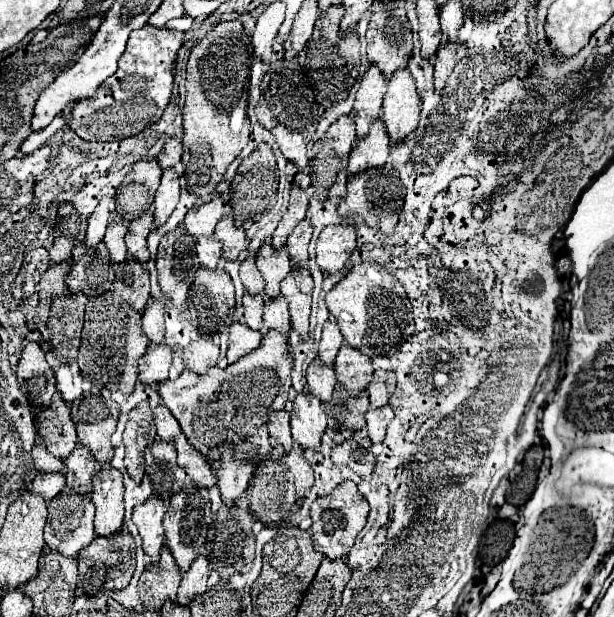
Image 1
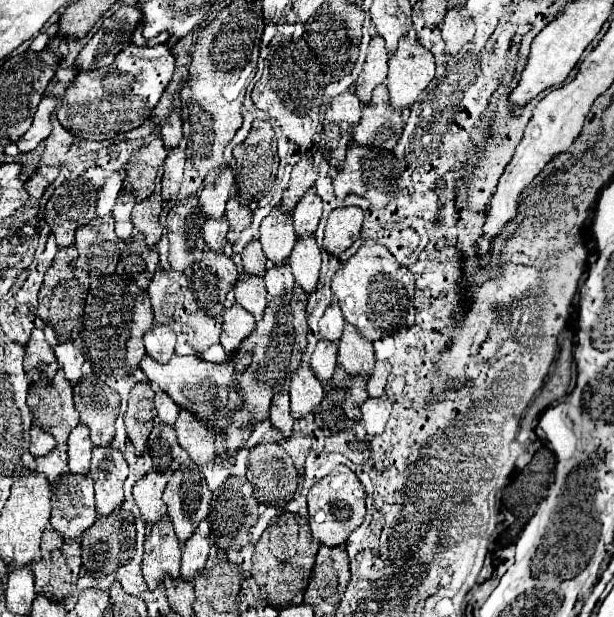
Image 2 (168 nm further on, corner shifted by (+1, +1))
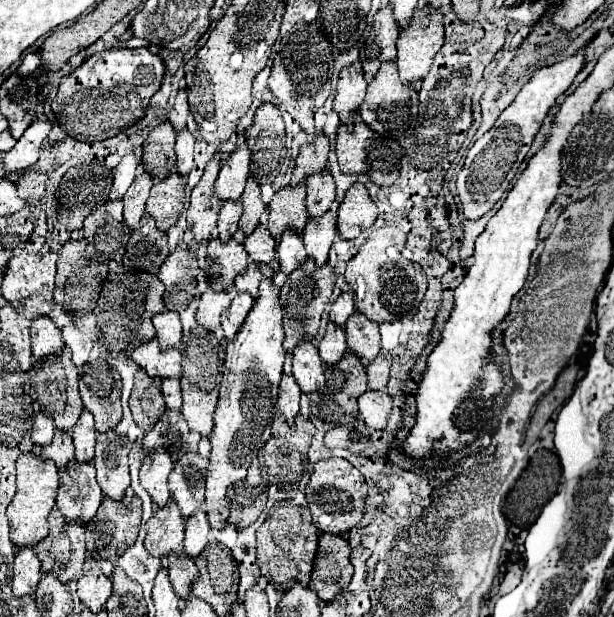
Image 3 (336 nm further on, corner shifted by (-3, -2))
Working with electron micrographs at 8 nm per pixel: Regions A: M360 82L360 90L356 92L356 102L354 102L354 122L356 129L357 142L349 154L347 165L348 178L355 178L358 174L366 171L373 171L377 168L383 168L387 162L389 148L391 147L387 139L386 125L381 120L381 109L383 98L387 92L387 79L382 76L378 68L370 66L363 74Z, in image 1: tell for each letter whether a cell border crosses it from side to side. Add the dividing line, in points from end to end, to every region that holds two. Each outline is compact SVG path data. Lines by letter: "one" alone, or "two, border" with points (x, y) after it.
A: two, border (380, 119), (376, 119), (364, 137), (357, 141)

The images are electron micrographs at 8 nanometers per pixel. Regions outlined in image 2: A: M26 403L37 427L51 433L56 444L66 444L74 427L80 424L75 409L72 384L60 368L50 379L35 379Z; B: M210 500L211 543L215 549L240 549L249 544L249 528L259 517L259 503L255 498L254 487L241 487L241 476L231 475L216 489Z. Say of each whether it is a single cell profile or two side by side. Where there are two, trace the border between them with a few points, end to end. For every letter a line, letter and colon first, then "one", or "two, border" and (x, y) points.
A: one
B: one

